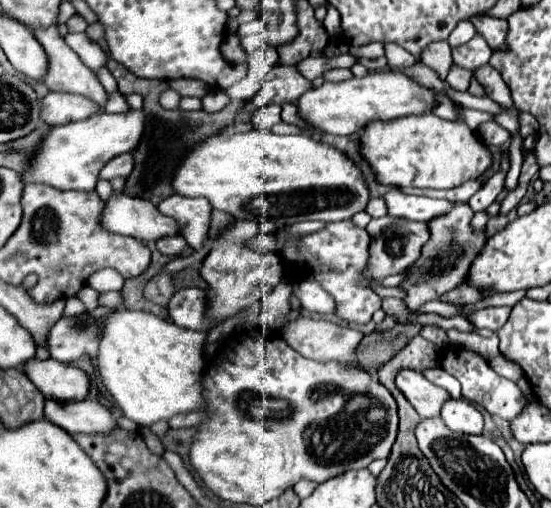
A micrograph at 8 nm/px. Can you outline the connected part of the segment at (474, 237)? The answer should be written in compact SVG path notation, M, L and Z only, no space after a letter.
M457 204L447 214L435 216L427 222L429 240L421 248L421 256L403 272L405 278L399 284L399 288L405 292L403 304L407 306L407 310L415 312L425 302L439 300L445 292L457 288L459 284L463 284L467 280L473 260L479 256L479 252L483 250L483 246L487 242L485 232L475 232L471 228L471 218L473 218L471 206Z

